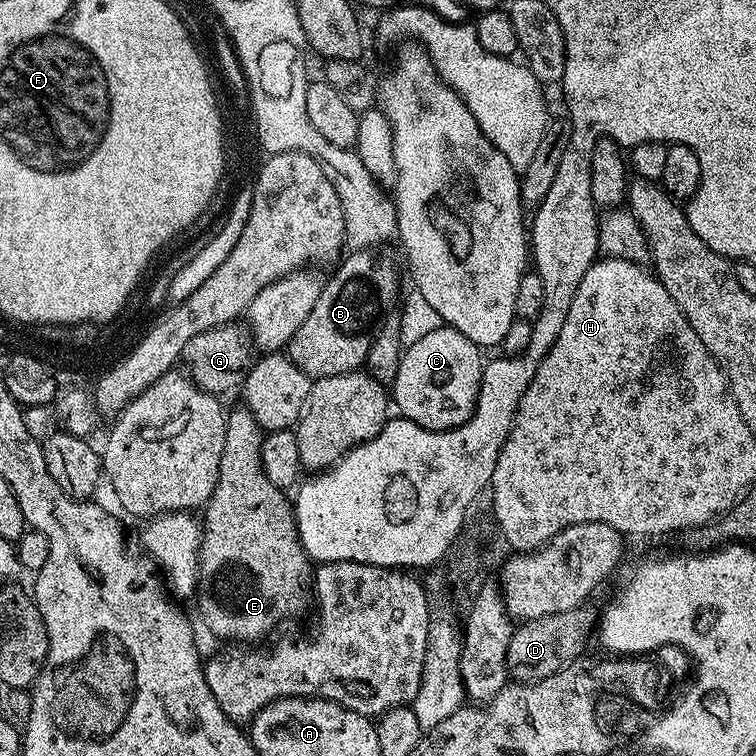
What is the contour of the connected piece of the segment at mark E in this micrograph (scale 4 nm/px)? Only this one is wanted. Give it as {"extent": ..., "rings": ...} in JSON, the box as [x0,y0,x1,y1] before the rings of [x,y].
{"extent":[194,406,314,642],"rings":[[[237,406],[233,412],[231,409],[227,417],[218,482],[202,512],[200,578],[196,581],[194,603],[200,607],[205,626],[214,635],[221,636],[224,642],[260,642],[279,620],[296,616],[303,610],[304,599],[310,596],[314,564],[300,541],[296,509],[289,493],[266,478],[262,466],[265,429],[261,428],[252,411],[243,406]]]}

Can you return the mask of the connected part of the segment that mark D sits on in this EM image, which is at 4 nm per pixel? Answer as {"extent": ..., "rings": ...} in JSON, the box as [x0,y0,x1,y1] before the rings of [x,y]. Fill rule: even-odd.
{"extent":[506,606,598,684],"rings":[[[588,606],[566,610],[562,614],[550,614],[534,620],[517,623],[512,629],[510,650],[506,650],[508,674],[513,681],[533,684],[562,672],[573,662],[579,661],[584,652],[588,635],[593,635],[598,616]]]}

